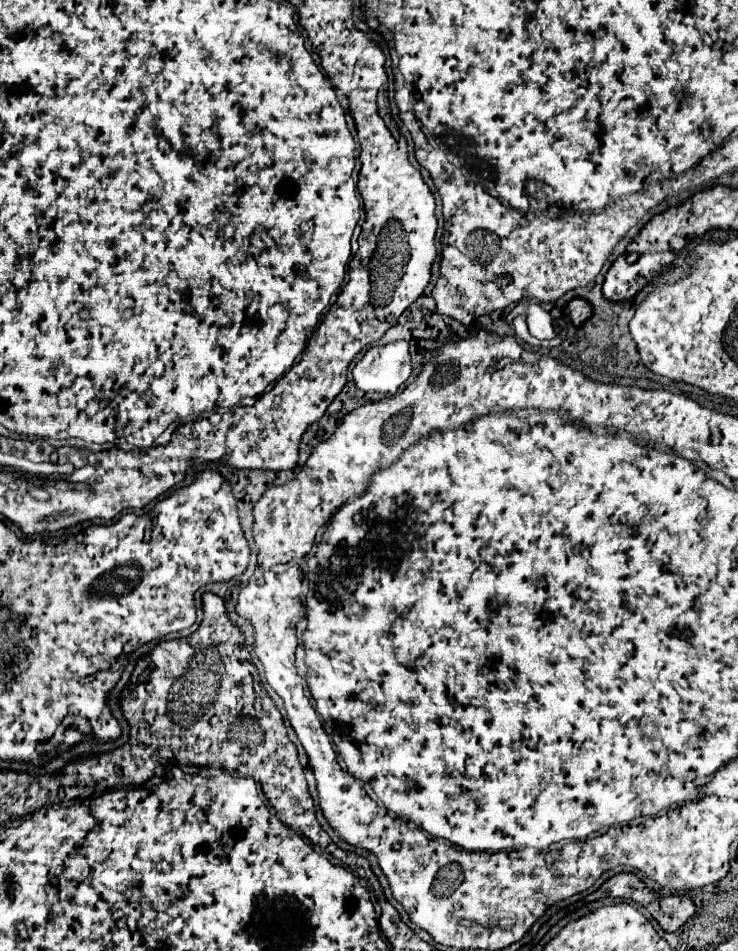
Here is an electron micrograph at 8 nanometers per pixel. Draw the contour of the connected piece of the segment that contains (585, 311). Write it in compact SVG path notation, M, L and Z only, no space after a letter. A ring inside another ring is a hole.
M573 298L567 304L567 310L569 310L569 316L571 316L571 320L573 320L575 326L581 326L593 314L591 304L587 300L583 300L583 298Z

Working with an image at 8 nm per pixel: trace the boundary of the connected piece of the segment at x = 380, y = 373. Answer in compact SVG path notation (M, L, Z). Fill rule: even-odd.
M399 340L387 346L371 346L351 374L363 392L395 394L411 374L409 344Z

